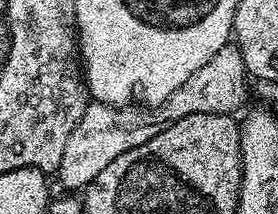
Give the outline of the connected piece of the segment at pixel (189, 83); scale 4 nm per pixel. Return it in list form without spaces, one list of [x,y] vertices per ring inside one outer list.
[[[229,45],[218,49],[202,69],[198,69],[170,97],[155,105],[125,105],[114,107],[111,103],[89,102],[86,113],[82,113],[82,121],[74,125],[74,133],[66,140],[66,150],[62,153],[62,161],[58,178],[64,187],[83,189],[88,186],[114,157],[122,157],[130,149],[138,149],[138,145],[146,145],[150,137],[158,137],[170,125],[182,121],[182,117],[190,117],[194,113],[218,113],[219,115],[237,114],[236,110],[248,99],[248,82],[250,76],[240,48]]]

